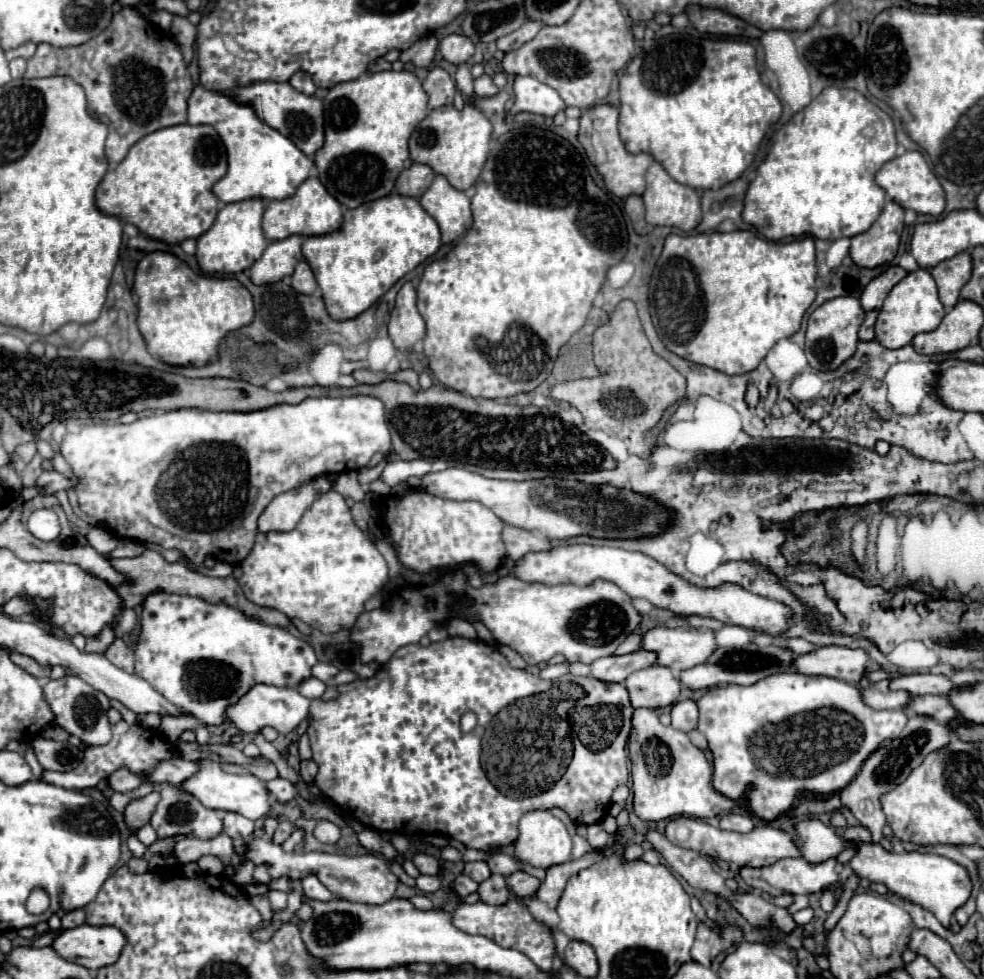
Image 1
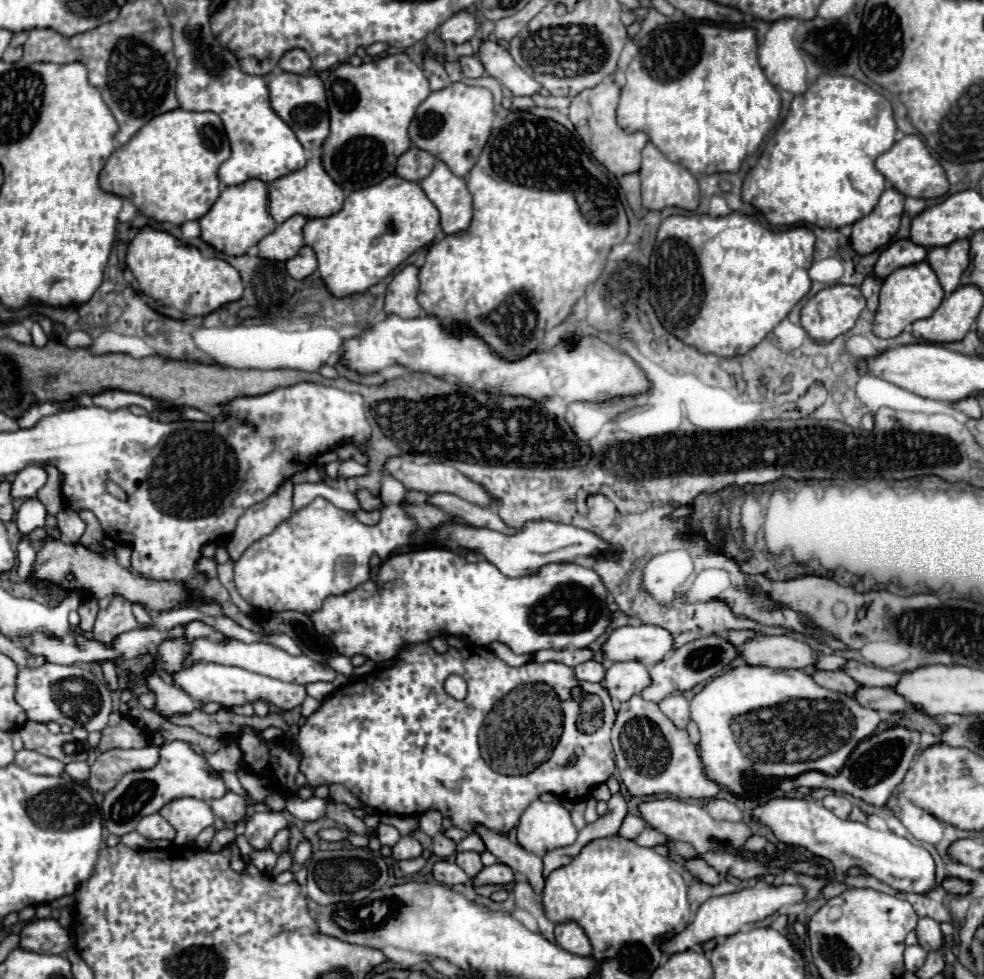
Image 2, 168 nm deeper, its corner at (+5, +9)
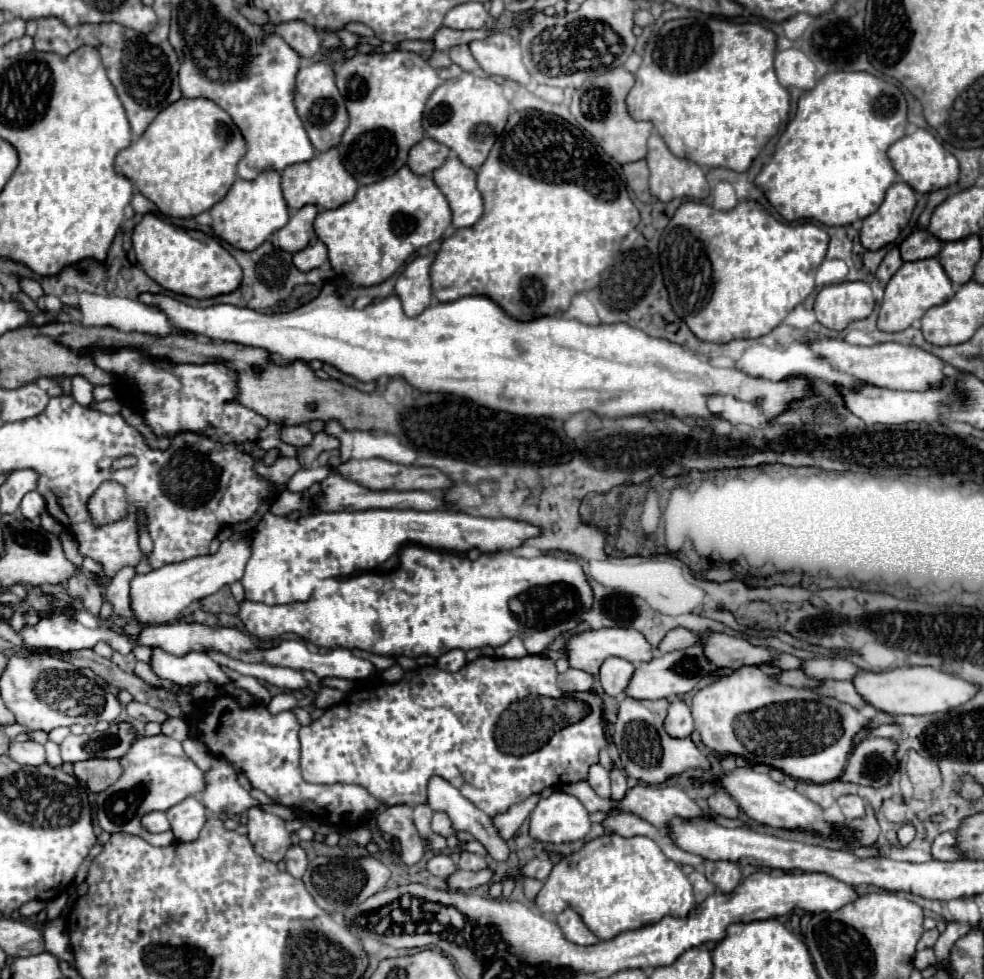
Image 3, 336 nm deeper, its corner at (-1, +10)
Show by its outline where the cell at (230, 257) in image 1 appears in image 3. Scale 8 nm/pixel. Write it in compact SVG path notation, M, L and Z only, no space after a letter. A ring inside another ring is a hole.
M266 170L264 174L258 174L254 180L236 180L228 194L210 210L212 216L212 230L218 238L226 240L238 250L254 250L262 242L268 240L268 236L276 230L280 230L288 218L290 210L282 196L280 186L280 172Z

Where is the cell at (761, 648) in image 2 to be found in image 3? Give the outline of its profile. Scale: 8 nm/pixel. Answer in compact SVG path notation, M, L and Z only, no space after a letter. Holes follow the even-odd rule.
M706 632L700 634L700 644L704 646L704 656L714 666L728 666L732 670L740 666L760 666L768 664L776 652L760 646L752 646L742 638L734 638L728 634Z

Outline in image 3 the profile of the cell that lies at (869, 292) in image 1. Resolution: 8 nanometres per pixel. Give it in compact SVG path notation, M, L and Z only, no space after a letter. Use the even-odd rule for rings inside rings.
M916 230L900 244L900 252L902 252L902 260L906 262L938 256L940 240L928 230Z

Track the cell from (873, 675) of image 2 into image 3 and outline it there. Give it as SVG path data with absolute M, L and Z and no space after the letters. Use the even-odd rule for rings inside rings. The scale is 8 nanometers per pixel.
M814 658L804 660L800 670L814 680L852 680L852 674L856 674L860 668L842 658Z

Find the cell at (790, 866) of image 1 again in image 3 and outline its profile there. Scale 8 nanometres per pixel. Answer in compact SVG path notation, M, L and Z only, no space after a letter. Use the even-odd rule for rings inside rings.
M706 860L704 862L704 874L706 874L708 882L712 882L716 886L718 892L728 894L738 886L740 866L732 864L732 862L724 862L724 860L720 860L720 862Z

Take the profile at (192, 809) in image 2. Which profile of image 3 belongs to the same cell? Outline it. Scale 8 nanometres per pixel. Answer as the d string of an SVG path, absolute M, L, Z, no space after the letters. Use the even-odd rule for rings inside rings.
M188 796L182 802L168 808L166 816L170 822L170 830L178 842L196 840L206 822L204 804L196 796Z

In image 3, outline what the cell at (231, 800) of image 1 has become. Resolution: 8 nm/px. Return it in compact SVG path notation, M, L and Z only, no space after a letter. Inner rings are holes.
M158 734L150 738L140 738L132 748L120 758L124 768L122 776L98 794L96 818L104 832L128 832L140 826L140 818L154 810L168 810L170 806L182 802L190 794L204 790L204 772L184 754L182 744L170 736Z

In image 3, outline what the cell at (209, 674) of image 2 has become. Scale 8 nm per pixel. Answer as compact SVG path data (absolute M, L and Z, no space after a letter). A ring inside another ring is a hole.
M152 648L150 668L160 678L166 678L180 686L196 686L200 682L214 682L224 686L228 676L222 672L220 664L216 664L204 652L188 652L184 656L174 656L164 652L162 648Z

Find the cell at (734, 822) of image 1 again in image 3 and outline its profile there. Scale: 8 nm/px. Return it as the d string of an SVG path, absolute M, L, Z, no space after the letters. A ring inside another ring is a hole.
M724 790L714 792L714 794L708 798L708 806L710 806L710 810L712 810L714 814L726 816L726 818L736 818L738 812L740 812L738 804L736 804L736 802L730 798L730 794L724 792Z

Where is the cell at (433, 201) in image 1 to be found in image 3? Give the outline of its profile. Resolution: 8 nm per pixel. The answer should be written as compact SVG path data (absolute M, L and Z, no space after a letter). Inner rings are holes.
M450 156L444 166L440 166L438 170L434 170L434 182L436 186L442 190L442 194L448 198L450 208L452 208L452 224L454 228L468 228L472 224L476 224L484 212L482 206L482 194L476 188L476 172L468 166L464 166L460 162L460 158Z

